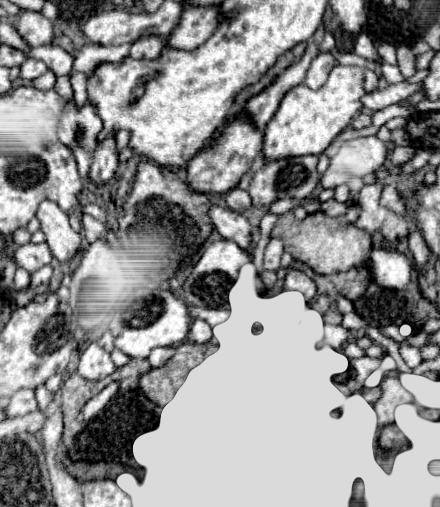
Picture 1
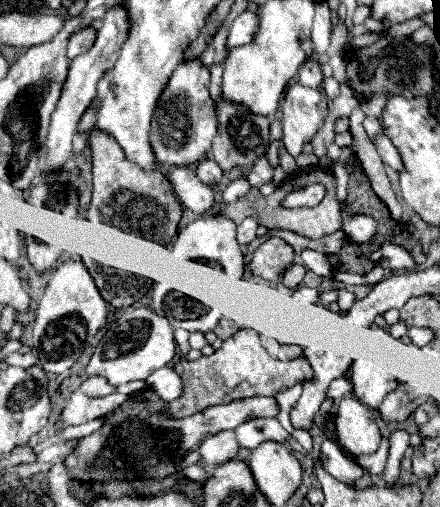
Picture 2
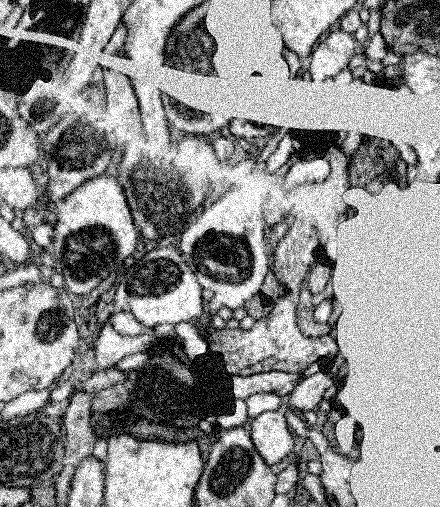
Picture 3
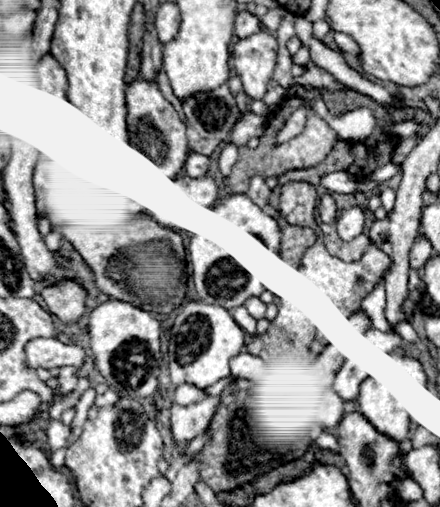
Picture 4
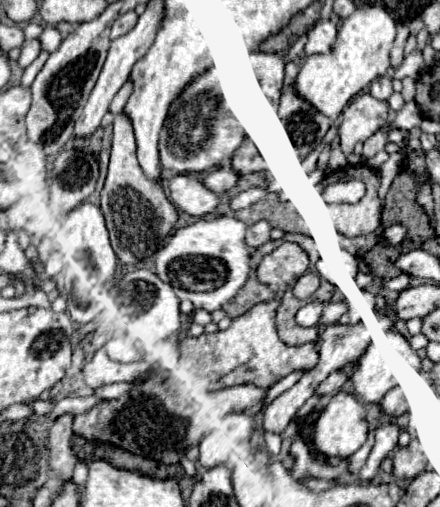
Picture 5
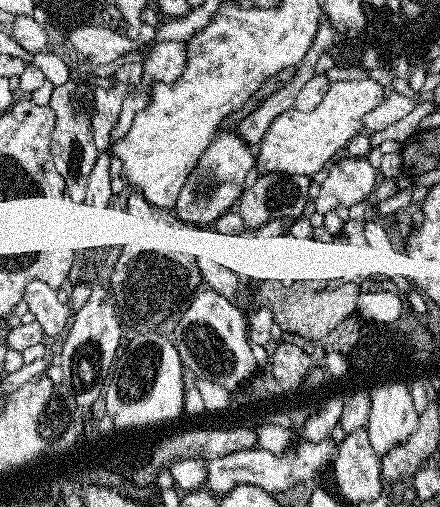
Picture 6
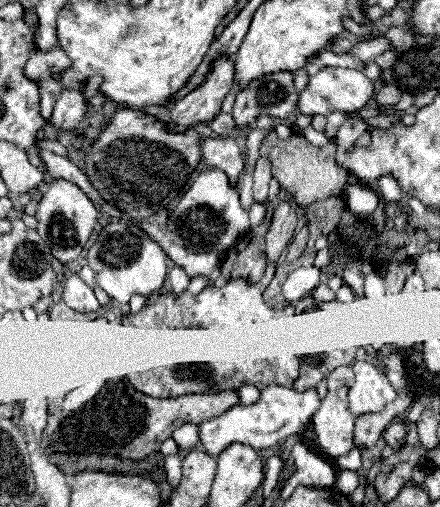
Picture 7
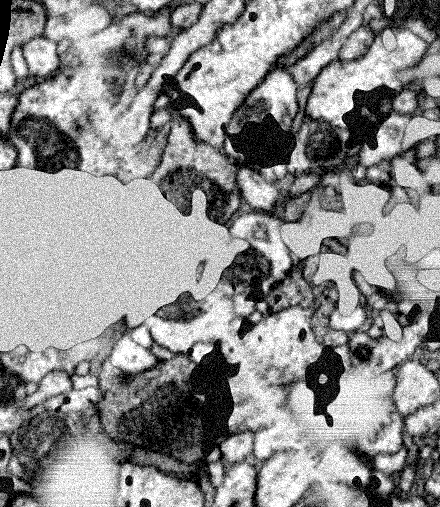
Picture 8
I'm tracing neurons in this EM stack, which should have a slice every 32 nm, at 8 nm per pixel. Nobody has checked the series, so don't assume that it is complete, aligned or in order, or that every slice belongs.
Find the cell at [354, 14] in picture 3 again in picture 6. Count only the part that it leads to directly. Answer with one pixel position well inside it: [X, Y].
[360, 145]

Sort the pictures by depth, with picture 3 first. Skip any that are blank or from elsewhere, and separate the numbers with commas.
3, 5, 2, 4, 8, 6, 1, 7

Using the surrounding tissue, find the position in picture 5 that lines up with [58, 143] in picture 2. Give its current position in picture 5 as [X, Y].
[90, 120]

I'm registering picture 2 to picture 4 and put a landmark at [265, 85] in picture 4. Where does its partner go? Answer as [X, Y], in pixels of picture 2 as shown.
[302, 146]

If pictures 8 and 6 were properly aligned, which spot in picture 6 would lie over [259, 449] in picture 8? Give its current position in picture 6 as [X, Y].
[219, 477]

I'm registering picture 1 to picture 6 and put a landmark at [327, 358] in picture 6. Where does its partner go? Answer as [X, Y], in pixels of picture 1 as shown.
[335, 293]

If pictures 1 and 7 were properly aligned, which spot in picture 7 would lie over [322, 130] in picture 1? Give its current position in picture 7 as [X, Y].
[296, 45]

